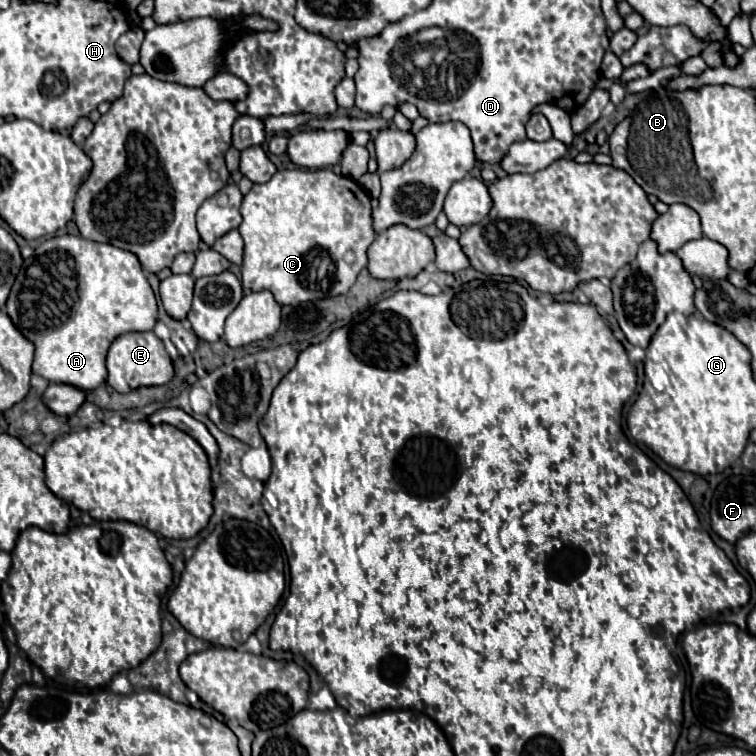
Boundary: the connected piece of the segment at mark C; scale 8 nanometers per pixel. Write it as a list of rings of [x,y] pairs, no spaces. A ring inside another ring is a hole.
[[[329,168],[319,170],[279,170],[265,184],[253,184],[241,202],[243,222],[239,234],[245,240],[241,282],[244,289],[269,290],[281,306],[333,298],[347,294],[361,268],[367,266],[367,248],[375,240],[371,228],[371,198],[353,178],[335,174]]]

